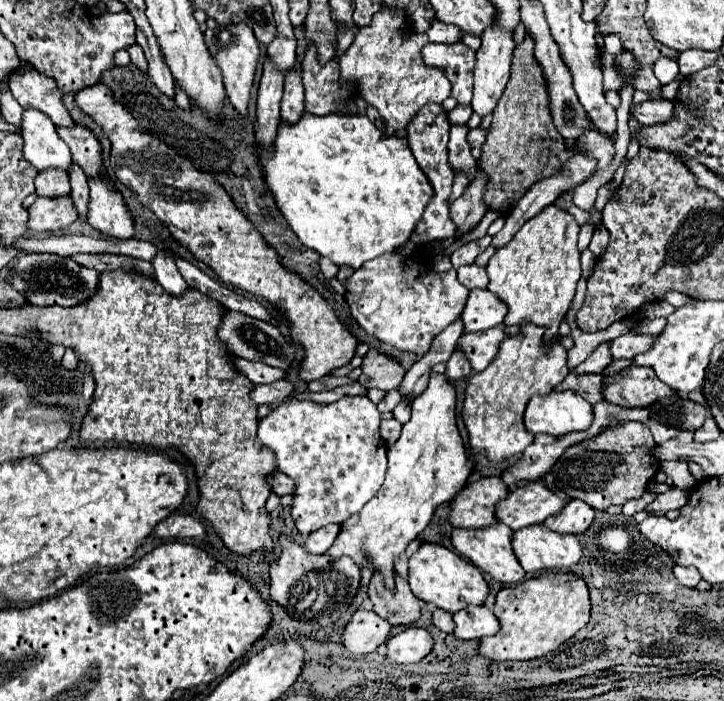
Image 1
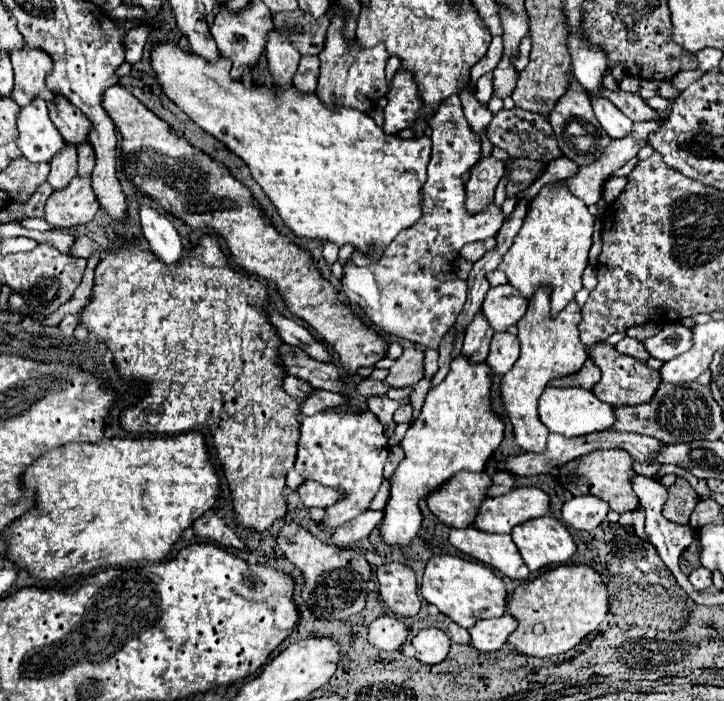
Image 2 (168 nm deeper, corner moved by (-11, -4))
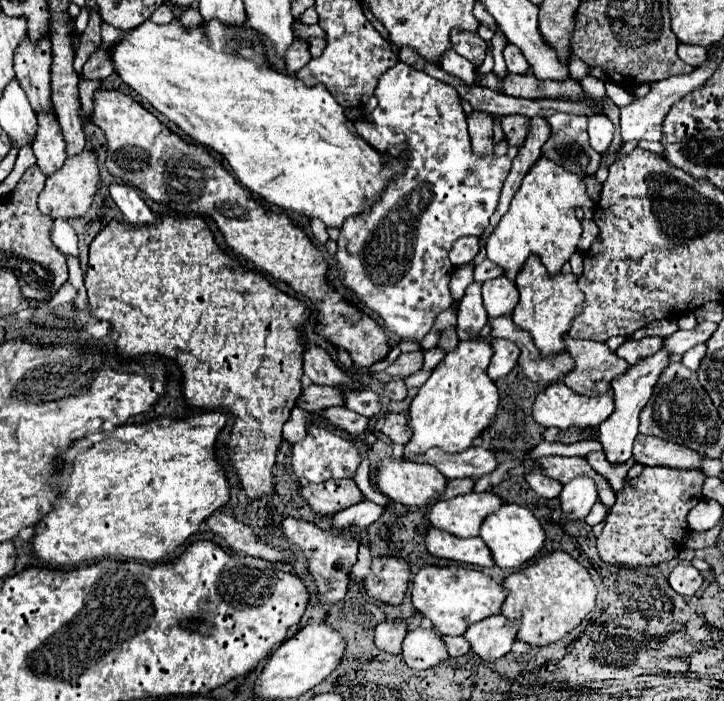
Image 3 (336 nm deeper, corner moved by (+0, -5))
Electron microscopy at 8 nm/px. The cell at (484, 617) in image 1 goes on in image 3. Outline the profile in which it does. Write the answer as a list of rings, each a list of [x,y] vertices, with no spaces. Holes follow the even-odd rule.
[[[495,614],[469,626],[463,636],[479,658],[497,660],[511,650],[515,642],[515,630],[517,622],[509,622],[505,616]]]

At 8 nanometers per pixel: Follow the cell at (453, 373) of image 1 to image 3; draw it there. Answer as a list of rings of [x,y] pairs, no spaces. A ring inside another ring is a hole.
[[[473,282],[459,304],[457,314],[457,334],[459,340],[477,340],[481,338],[479,332],[485,326],[485,320],[489,320],[483,304],[481,304],[481,284]]]

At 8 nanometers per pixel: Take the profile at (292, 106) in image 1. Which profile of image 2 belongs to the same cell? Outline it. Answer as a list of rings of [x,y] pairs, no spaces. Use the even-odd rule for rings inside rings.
[[[304,55],[300,59],[300,67],[292,79],[294,87],[302,93],[312,93],[316,91],[316,83],[318,83],[318,57],[316,55]]]

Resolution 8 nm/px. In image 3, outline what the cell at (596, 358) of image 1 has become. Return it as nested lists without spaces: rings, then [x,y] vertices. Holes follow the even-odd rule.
[[[641,338],[641,340],[627,340],[617,348],[617,356],[627,360],[629,364],[637,364],[639,360],[645,360],[653,356],[661,348],[661,338]]]

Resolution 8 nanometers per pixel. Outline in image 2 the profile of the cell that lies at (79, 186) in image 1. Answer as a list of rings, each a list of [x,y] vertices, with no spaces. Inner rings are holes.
[[[90,143],[78,147],[78,175],[90,175],[94,169],[94,149]]]

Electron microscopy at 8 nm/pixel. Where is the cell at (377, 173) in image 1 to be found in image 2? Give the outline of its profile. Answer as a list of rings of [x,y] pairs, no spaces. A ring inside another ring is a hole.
[[[156,41],[150,49],[150,65],[152,65],[152,73],[156,75],[162,91],[168,95],[168,99],[172,99],[172,103],[176,103],[180,107],[180,111],[188,113],[190,119],[194,123],[198,123],[200,129],[204,129],[206,133],[210,133],[212,137],[216,137],[220,143],[224,143],[232,153],[236,153],[250,169],[254,181],[262,187],[262,191],[270,197],[270,201],[276,205],[280,217],[286,221],[286,225],[298,235],[298,237],[308,237],[308,239],[320,239],[320,241],[334,241],[336,245],[344,245],[344,243],[352,243],[356,249],[360,249],[362,253],[370,255],[372,259],[380,259],[384,247],[402,231],[412,227],[420,217],[422,217],[422,197],[420,197],[420,187],[426,183],[426,165],[430,161],[430,139],[426,135],[420,137],[410,137],[410,139],[402,139],[398,135],[386,135],[382,131],[382,127],[378,127],[368,115],[360,113],[358,109],[350,109],[350,107],[342,107],[338,105],[336,109],[330,109],[326,103],[322,103],[314,93],[312,95],[300,95],[292,85],[286,91],[278,91],[278,87],[274,85],[244,85],[242,79],[234,79],[230,77],[230,59],[224,59],[220,55],[220,59],[216,63],[208,63],[206,59],[198,59],[198,55],[192,55],[190,51],[182,51],[182,47],[178,43],[170,43],[170,41]]]

